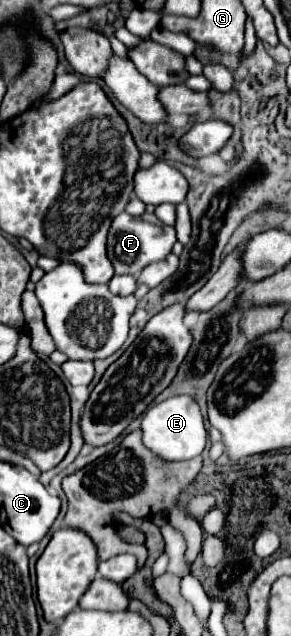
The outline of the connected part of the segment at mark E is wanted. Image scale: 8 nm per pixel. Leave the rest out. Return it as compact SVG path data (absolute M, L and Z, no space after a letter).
M188 395L170 397L166 401L150 407L142 419L140 431L142 431L144 447L152 455L156 455L164 461L186 461L186 459L198 457L206 445L206 429L204 429L202 413L198 409L196 401L190 399Z

